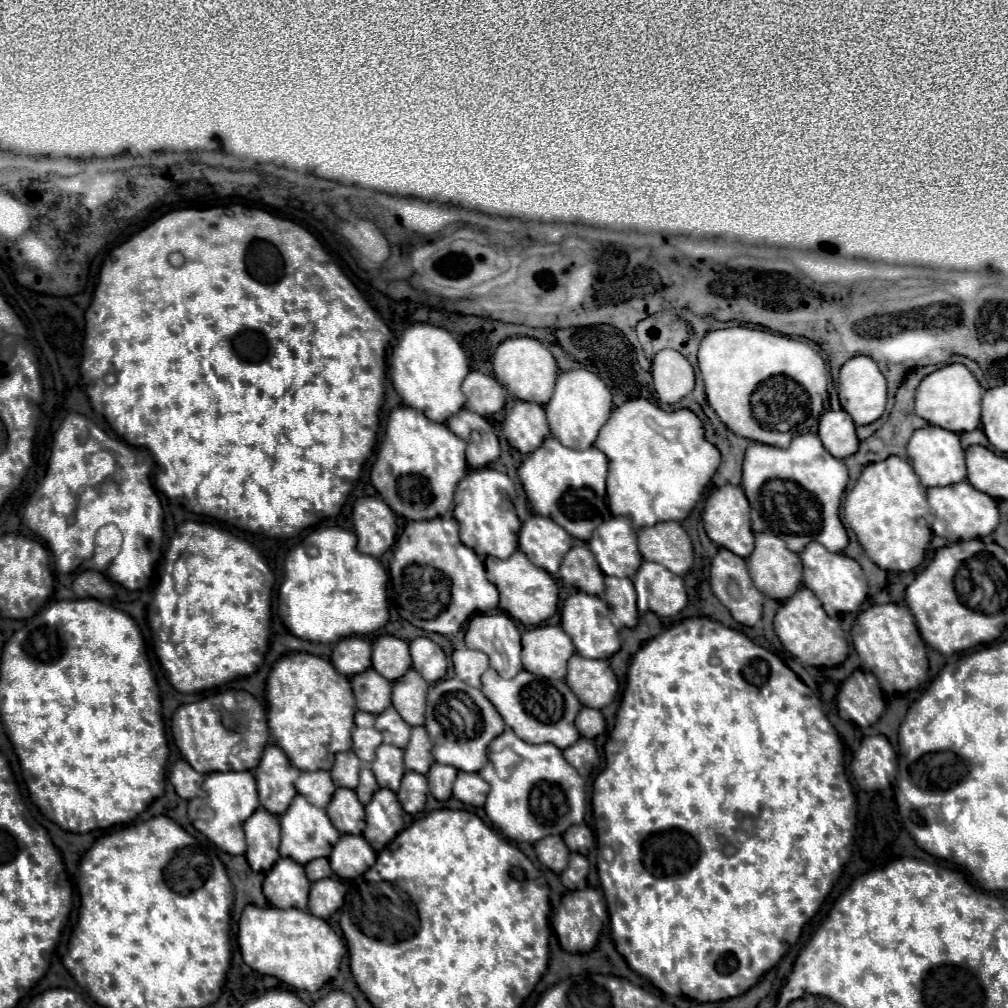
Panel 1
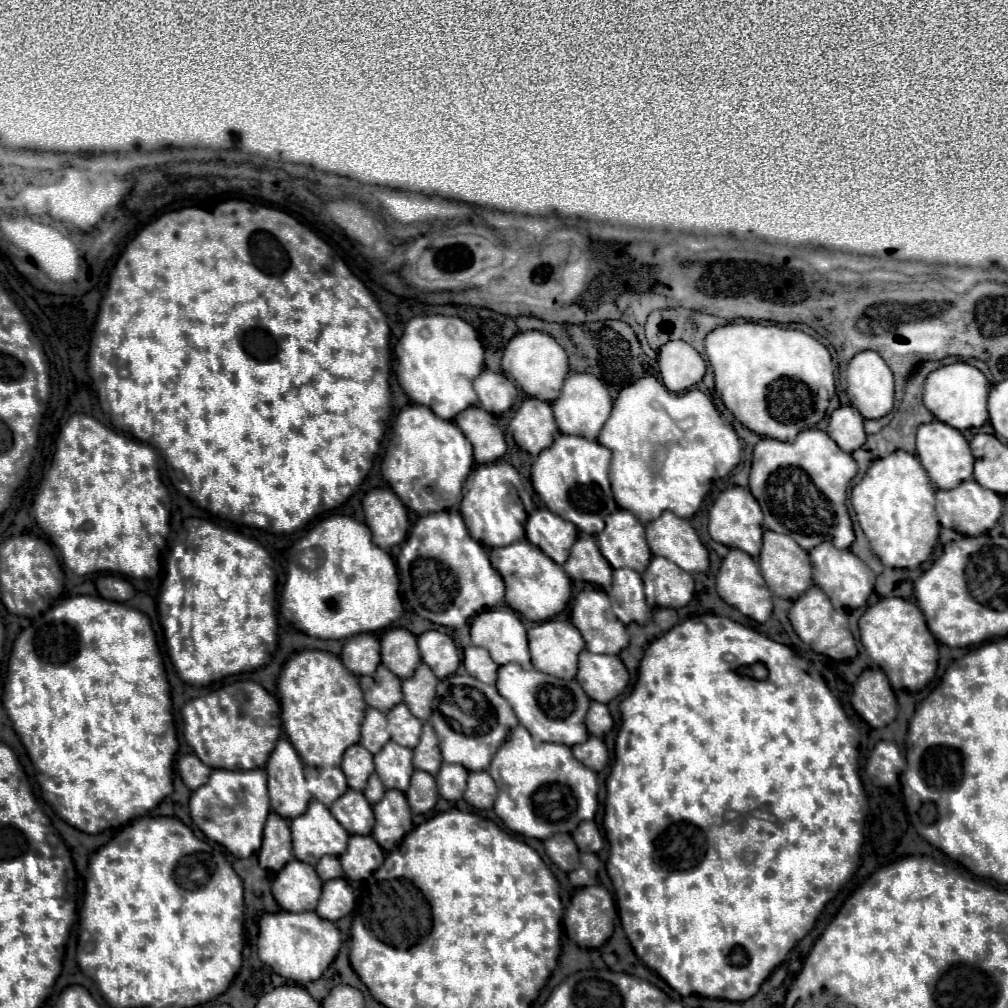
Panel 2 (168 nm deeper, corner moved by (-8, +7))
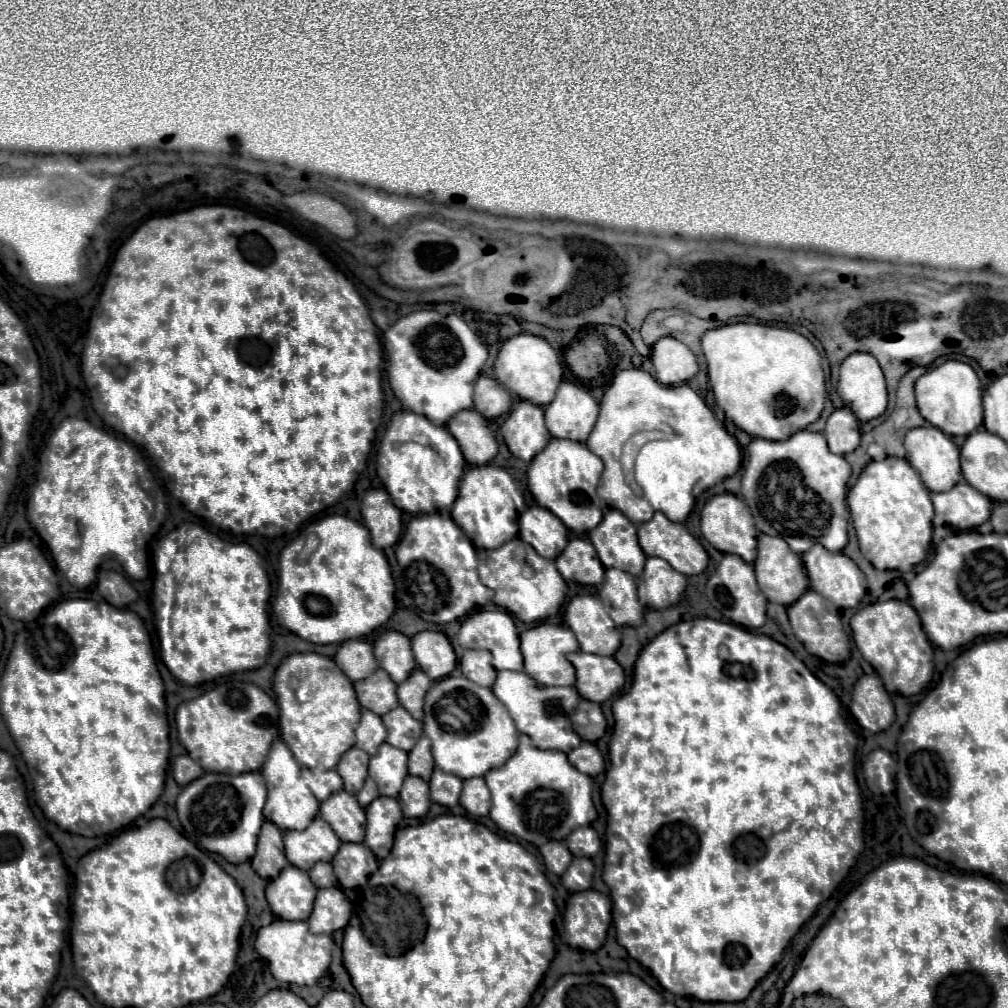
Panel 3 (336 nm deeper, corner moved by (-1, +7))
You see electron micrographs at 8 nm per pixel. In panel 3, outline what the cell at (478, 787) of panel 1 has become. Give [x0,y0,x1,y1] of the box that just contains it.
[459,778,489,816]

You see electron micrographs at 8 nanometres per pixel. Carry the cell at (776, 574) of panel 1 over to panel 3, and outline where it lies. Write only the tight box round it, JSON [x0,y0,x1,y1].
[753,534,809,606]

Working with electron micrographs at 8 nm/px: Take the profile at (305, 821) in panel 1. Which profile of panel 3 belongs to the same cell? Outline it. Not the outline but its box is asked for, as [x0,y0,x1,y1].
[283,816,341,872]

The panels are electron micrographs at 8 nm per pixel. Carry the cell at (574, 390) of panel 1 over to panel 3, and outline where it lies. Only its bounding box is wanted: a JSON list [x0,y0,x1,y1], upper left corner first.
[545,382,599,442]

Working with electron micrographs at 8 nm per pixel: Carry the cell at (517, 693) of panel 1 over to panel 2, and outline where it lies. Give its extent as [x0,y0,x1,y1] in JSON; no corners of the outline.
[498,664,588,744]

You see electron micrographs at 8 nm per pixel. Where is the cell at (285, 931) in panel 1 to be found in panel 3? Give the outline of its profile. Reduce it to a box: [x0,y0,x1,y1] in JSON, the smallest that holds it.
[255,920,333,986]

